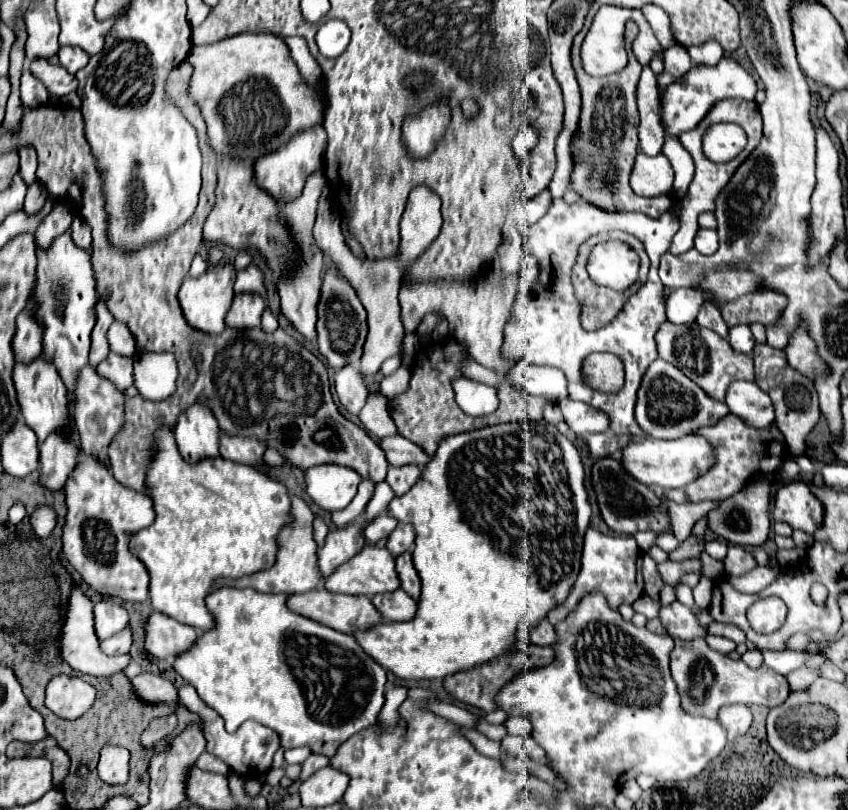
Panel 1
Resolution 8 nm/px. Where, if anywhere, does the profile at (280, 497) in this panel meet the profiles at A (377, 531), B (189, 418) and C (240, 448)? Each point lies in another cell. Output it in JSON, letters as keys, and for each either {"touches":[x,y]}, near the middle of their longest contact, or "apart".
{"A":"apart","B":{"touches":[183,456]},"C":{"touches":[245,464]}}

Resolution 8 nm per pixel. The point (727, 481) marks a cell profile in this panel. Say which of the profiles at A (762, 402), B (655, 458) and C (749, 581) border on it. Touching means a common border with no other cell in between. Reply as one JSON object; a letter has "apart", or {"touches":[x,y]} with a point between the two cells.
{"A":{"touches":[748,423]},"B":{"touches":[712,454]},"C":"apart"}

